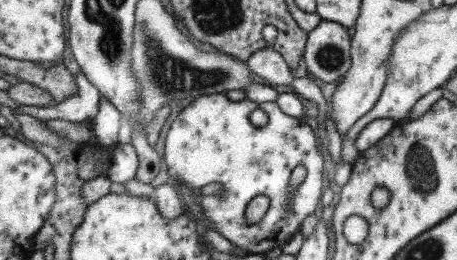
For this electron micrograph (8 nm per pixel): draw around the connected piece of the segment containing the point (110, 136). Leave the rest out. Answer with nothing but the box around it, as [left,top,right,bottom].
[92,95,123,148]

